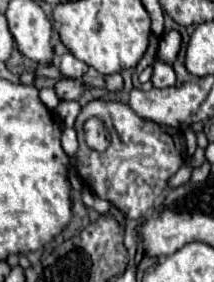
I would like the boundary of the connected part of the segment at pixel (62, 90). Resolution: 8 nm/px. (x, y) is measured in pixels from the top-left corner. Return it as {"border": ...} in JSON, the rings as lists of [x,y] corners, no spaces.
{"border":[[[61,80],[55,86],[55,92],[59,96],[59,100],[77,100],[83,96],[83,84],[77,80]]]}

